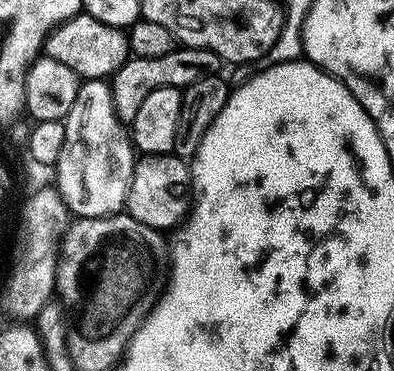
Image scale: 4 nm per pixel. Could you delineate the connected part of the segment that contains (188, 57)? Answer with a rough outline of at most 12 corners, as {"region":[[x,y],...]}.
{"region":[[182,46],[130,57],[111,76],[113,103],[132,124],[147,93],[218,74],[222,59]]}

